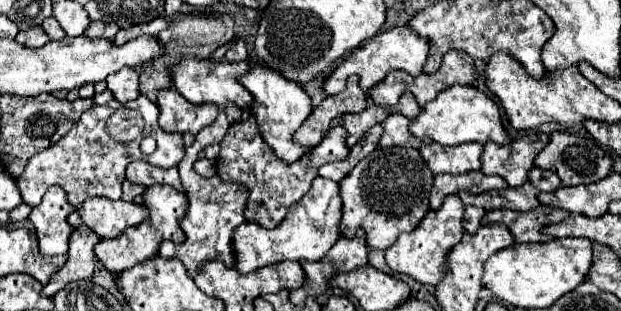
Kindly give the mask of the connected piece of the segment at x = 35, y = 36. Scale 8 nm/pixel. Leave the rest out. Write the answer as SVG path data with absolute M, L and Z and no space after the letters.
M30 27L28 31L20 31L16 35L16 41L26 47L42 47L48 43L48 35L44 33L42 27Z

